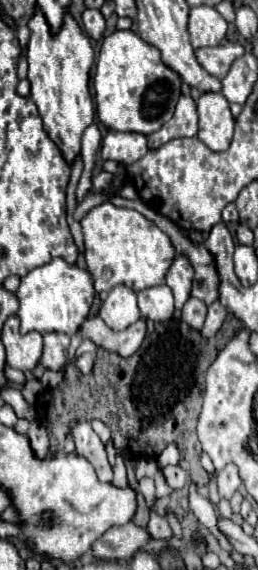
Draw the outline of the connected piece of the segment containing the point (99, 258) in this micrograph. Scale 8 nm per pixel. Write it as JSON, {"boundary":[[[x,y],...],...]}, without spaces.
{"boundary":[[[105,201],[93,207],[81,219],[85,235],[85,261],[87,269],[93,273],[95,289],[109,291],[117,285],[125,285],[133,291],[141,291],[153,285],[161,285],[169,265],[173,263],[175,249],[169,237],[141,213],[125,207],[115,207]]]}

